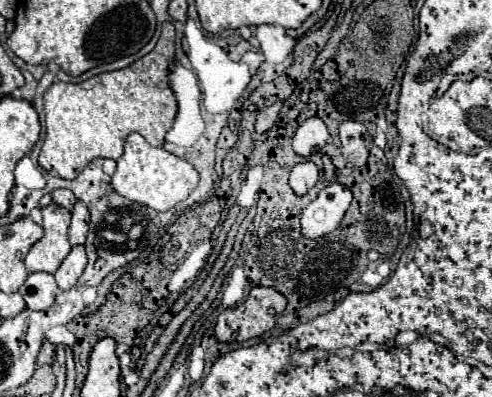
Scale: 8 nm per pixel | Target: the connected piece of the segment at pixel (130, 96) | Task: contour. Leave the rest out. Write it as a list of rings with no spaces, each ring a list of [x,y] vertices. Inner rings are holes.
[[[163,25],[161,37],[155,45],[155,49],[141,57],[139,61],[131,63],[125,69],[119,71],[109,71],[109,73],[99,73],[83,85],[71,85],[71,83],[53,83],[45,95],[45,141],[39,153],[39,165],[47,171],[55,171],[63,179],[75,179],[93,159],[97,157],[109,157],[109,159],[119,159],[123,153],[123,141],[127,139],[129,133],[137,131],[143,133],[143,137],[153,145],[161,147],[165,133],[171,129],[173,119],[177,115],[177,101],[169,85],[169,65],[175,59],[175,29],[173,25]]]

